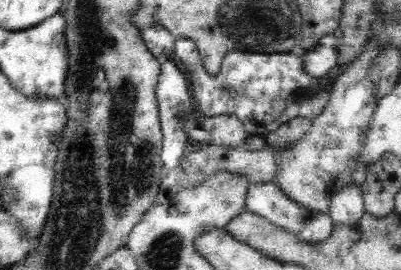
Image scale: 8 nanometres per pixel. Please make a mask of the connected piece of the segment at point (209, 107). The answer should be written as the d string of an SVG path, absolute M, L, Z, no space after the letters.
M176 39L172 52L185 64L189 73L195 107L201 109L205 117L236 115L248 136L265 137L299 116L315 119L331 97L333 83L324 85L320 83L322 78L307 75L302 69L299 51L270 54L229 51L229 55L222 59L223 67L217 71L217 75L209 75L205 71L193 41Z

